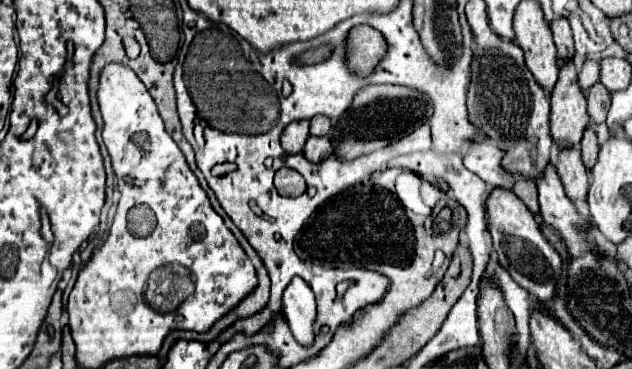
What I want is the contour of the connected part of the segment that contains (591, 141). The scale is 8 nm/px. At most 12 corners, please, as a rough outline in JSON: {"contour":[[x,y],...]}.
{"contour":[[591,128],[581,140],[581,156],[587,170],[597,162],[599,142]]}

